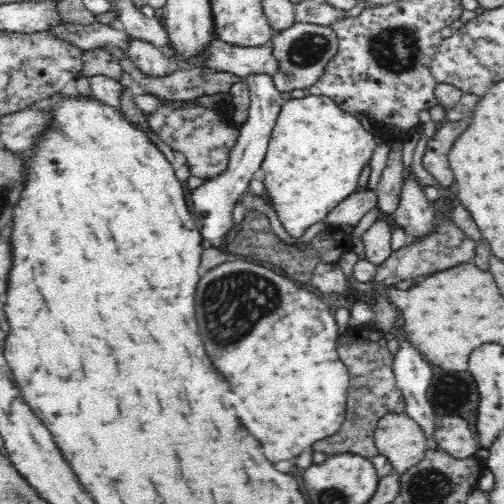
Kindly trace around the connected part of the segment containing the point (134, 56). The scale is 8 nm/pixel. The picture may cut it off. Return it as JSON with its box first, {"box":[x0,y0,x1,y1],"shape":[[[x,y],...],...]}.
{"box":[128,37,178,76],"shape":[[[129,37],[128,57],[148,76],[178,75],[177,58],[164,58],[156,45]]]}

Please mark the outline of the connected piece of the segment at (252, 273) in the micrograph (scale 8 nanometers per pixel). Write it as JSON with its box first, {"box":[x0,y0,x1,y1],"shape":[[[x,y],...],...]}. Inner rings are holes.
{"box":[196,260,349,464],"shape":[[[234,260],[216,266],[202,276],[196,290],[196,316],[208,358],[218,372],[234,384],[228,398],[240,424],[262,442],[264,454],[272,464],[296,458],[304,448],[338,432],[346,414],[349,372],[346,363],[342,364],[338,358],[336,320],[318,296],[261,265]]]}

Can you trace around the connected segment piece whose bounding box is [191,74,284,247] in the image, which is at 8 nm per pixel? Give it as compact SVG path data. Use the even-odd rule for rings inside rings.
M250 75L246 77L246 82L250 88L250 116L248 116L248 122L239 129L236 144L230 148L228 166L226 166L226 170L222 174L206 181L192 192L191 200L192 204L194 204L191 212L192 216L202 238L210 242L212 247L219 247L224 242L229 244L231 239L226 240L226 236L232 238L237 231L237 227L232 221L232 210L234 210L241 194L248 190L250 180L260 173L270 134L281 112L281 106L284 104L284 100L280 95L281 92L276 89L270 75Z

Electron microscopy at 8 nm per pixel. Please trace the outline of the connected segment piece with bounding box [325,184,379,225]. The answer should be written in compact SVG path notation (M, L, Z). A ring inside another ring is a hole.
M360 186L344 198L334 210L331 210L326 216L325 221L328 224L351 224L357 225L363 216L366 216L372 208L378 207L379 200L374 188Z

